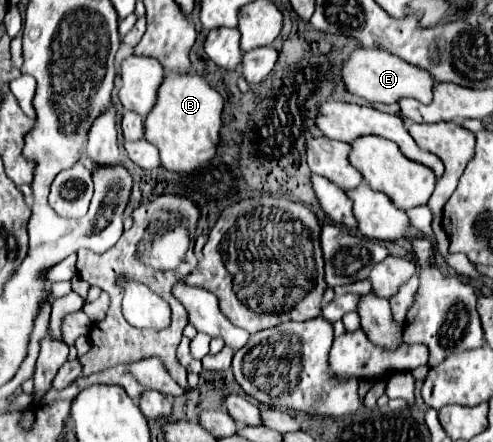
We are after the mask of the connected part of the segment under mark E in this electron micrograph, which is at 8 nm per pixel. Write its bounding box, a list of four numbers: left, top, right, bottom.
[342,49,436,103]

